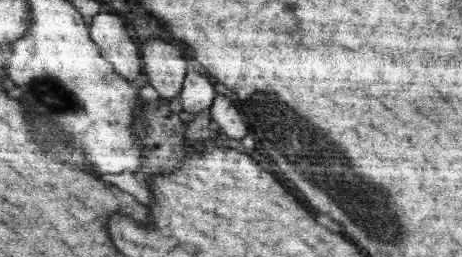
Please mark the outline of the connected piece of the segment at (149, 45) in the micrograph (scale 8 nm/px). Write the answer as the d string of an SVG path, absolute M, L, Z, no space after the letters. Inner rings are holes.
M162 40L143 42L141 46L143 70L148 82L167 101L180 94L183 80L190 64L184 60L182 52L172 44Z

